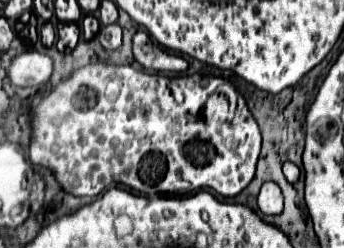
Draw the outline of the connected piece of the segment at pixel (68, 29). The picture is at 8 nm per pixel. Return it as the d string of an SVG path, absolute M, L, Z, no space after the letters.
M58 24L58 40L56 40L56 48L60 52L72 52L78 44L78 24Z

